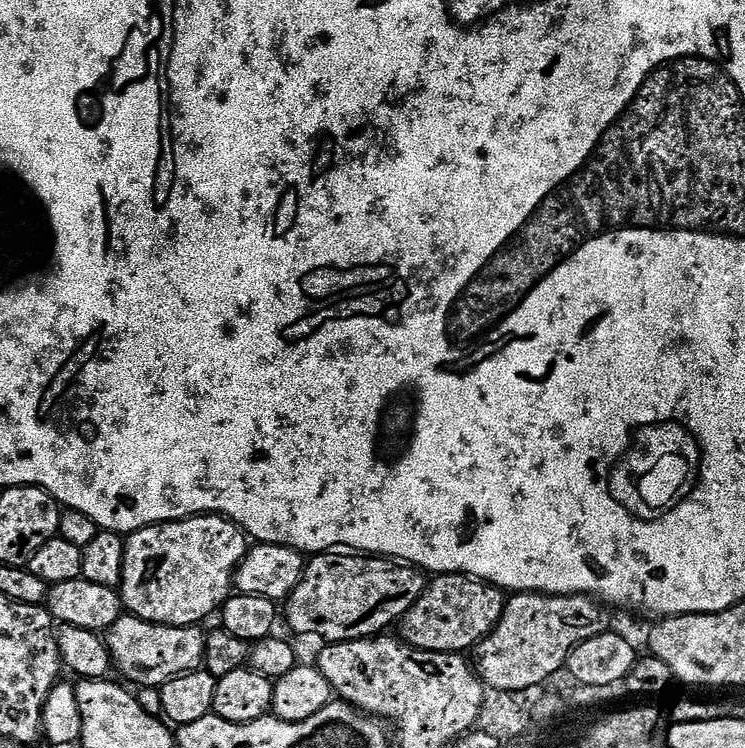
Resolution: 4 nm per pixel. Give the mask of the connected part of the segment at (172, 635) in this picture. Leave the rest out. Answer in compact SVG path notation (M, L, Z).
M121 614L118 622L114 622L104 636L104 645L110 650L115 671L125 676L125 681L133 680L140 688L157 688L184 672L195 672L204 663L205 629L200 626L191 628L175 628L169 624L155 624L131 614Z

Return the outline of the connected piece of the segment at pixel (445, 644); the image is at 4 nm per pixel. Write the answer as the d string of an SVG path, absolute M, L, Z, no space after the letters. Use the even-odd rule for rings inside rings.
M440 574L435 577L436 580L427 585L418 602L406 610L406 614L401 616L398 621L399 639L411 648L421 648L431 652L455 652L464 654L475 649L484 637L488 636L495 628L497 621L500 620L500 614L504 611L506 596L503 591L497 590L482 580L473 580L470 576L461 576L459 574Z

